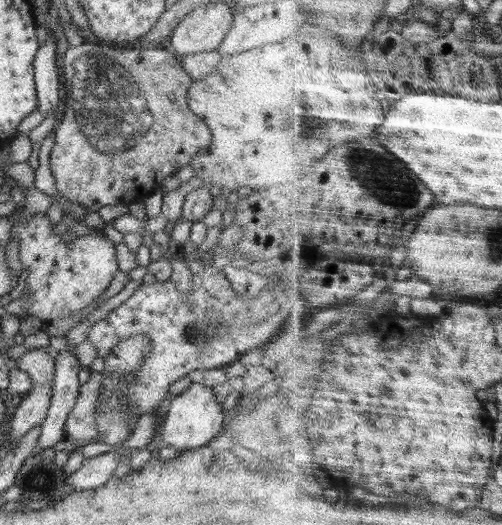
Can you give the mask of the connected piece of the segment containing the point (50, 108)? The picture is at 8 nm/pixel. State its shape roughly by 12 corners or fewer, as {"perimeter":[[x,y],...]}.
{"perimeter":[[56,41],[40,47],[36,71],[37,111],[55,116],[60,103]]}

